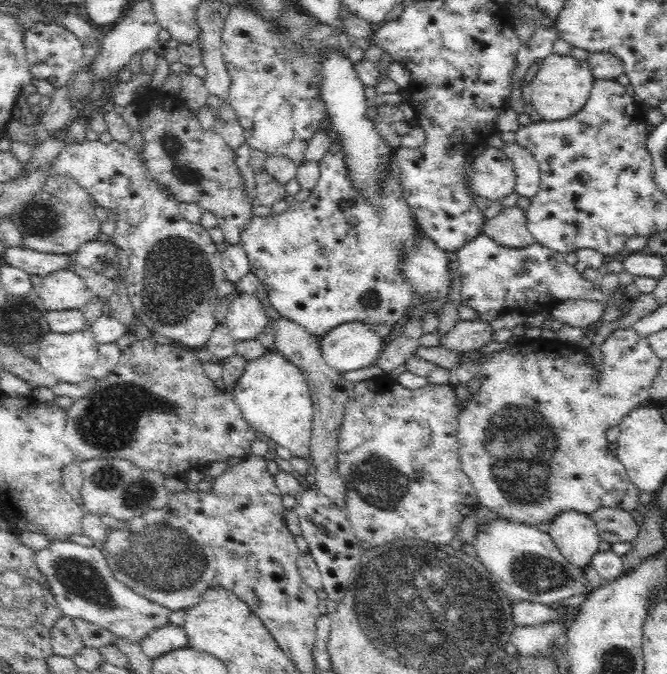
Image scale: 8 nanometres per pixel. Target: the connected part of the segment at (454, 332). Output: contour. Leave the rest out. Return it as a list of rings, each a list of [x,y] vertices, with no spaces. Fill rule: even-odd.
[[[480,319],[458,320],[452,330],[440,336],[440,344],[457,353],[469,353],[492,341],[490,323]]]

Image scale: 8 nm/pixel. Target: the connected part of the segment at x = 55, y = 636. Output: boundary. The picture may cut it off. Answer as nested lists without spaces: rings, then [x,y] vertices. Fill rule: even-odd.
[[[70,617],[56,618],[56,622],[52,624],[50,635],[52,635],[51,647],[54,655],[71,658],[85,647],[83,640],[76,632],[73,619]]]

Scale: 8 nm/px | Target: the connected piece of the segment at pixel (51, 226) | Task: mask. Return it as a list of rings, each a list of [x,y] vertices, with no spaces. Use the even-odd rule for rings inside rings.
[[[50,174],[42,190],[29,202],[18,205],[10,217],[22,233],[24,248],[68,255],[75,253],[81,244],[97,239],[101,222],[96,217],[93,206],[94,202],[88,192],[74,179]]]

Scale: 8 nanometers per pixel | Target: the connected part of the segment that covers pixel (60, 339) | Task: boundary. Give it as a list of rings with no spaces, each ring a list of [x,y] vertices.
[[[91,330],[60,334],[50,331],[40,343],[36,360],[59,381],[81,383],[90,374],[99,355]]]

